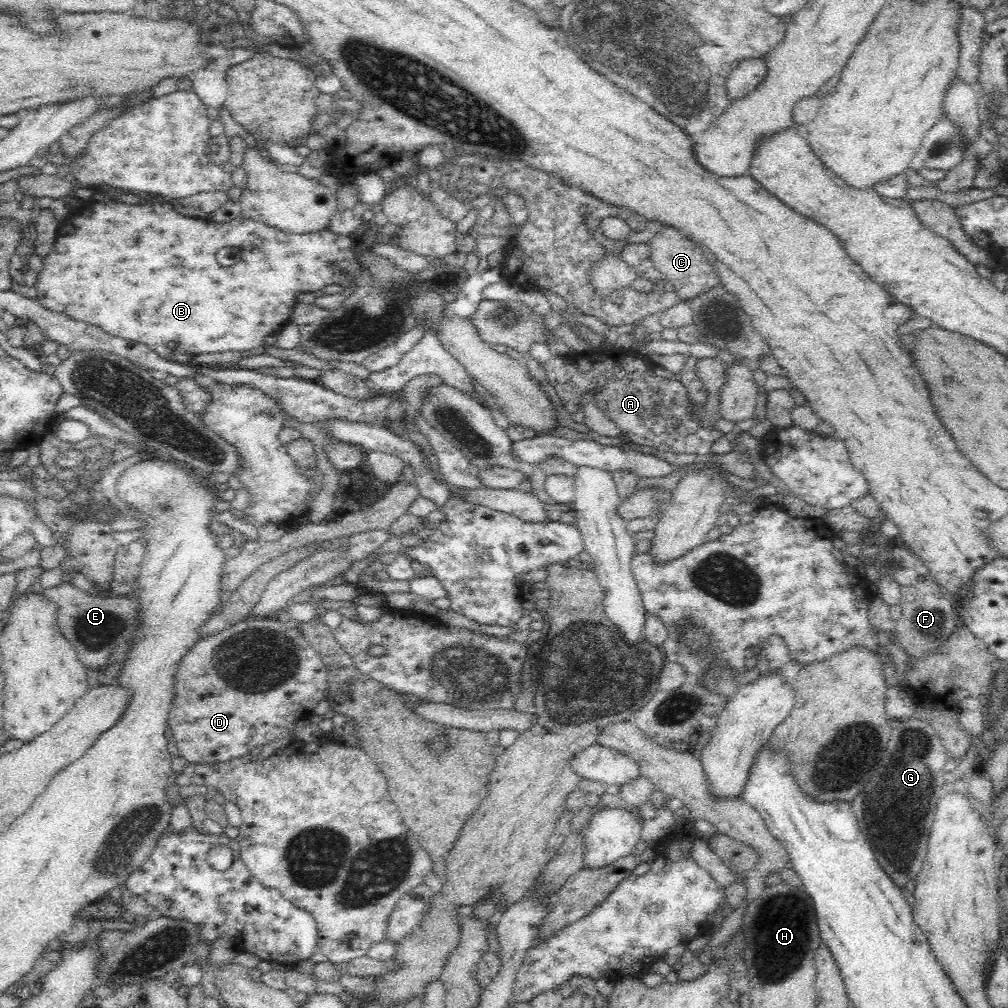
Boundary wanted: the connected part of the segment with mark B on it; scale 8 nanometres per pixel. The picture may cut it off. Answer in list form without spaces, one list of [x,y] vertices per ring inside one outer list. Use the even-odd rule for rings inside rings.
[[[88,200],[86,202],[80,202],[78,206],[72,210],[72,212],[69,212],[68,215],[62,220],[61,222],[62,226],[60,229],[58,229],[58,234],[56,236],[56,242],[54,242],[54,248],[52,248],[52,251],[47,255],[42,257],[42,272],[38,272],[37,274],[37,281],[34,287],[37,290],[37,297],[36,300],[39,301],[39,303],[43,306],[43,308],[46,308],[47,310],[50,310],[51,312],[56,312],[57,314],[64,314],[65,316],[68,316],[69,318],[72,318],[73,320],[76,320],[78,322],[84,322],[85,324],[92,324],[93,326],[96,326],[98,328],[102,328],[104,332],[107,332],[109,335],[112,336],[119,336],[121,339],[131,340],[132,342],[142,342],[142,344],[148,344],[148,348],[151,348],[154,350],[154,352],[157,352],[162,358],[168,359],[172,358],[175,353],[182,353],[186,354],[187,352],[192,353],[193,355],[198,354],[206,354],[209,352],[224,352],[227,350],[238,350],[238,352],[242,350],[250,350],[251,348],[256,348],[258,346],[263,346],[264,344],[264,338],[266,336],[275,335],[278,334],[282,329],[285,328],[285,325],[288,324],[288,321],[291,316],[291,309],[293,308],[294,304],[296,304],[296,294],[299,292],[316,292],[322,290],[324,286],[328,286],[328,284],[342,284],[342,286],[350,286],[350,278],[360,278],[360,274],[364,272],[364,270],[361,268],[361,264],[358,261],[357,254],[355,251],[355,240],[352,236],[349,235],[340,235],[333,233],[330,230],[323,230],[318,232],[309,232],[306,234],[294,234],[294,233],[288,233],[284,232],[281,229],[277,229],[274,227],[267,226],[263,223],[255,222],[254,220],[245,218],[245,217],[239,217],[235,220],[232,220],[228,223],[218,223],[212,221],[210,222],[210,219],[201,220],[200,218],[190,217],[190,216],[183,216],[181,212],[177,211],[170,202],[167,202],[166,204],[155,204],[152,202],[147,202],[145,204],[122,204],[122,202],[118,201],[111,201],[108,203],[102,203],[97,202],[93,200]],[[224,246],[242,246],[240,248],[240,262],[236,262],[234,266],[220,266],[218,262],[216,262],[216,252],[220,250],[220,248],[224,248]],[[168,342],[178,342],[178,348],[176,348],[176,352],[174,350],[168,350],[166,348],[166,344]]]

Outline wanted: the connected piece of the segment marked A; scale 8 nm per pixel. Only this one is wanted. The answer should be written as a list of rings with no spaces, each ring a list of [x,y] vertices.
[[[542,341],[531,344],[528,352],[544,368],[550,384],[556,389],[560,400],[562,400],[565,409],[569,413],[578,411],[578,400],[584,392],[595,390],[596,404],[600,407],[604,416],[609,418],[620,429],[620,432],[627,434],[631,442],[642,444],[642,446],[650,446],[653,449],[662,450],[664,453],[702,456],[711,454],[710,447],[712,444],[726,434],[715,426],[701,424],[699,418],[703,413],[705,404],[697,406],[692,403],[690,397],[688,397],[686,387],[678,379],[667,379],[654,375],[652,368],[655,367],[655,364],[646,360],[646,357],[640,356],[640,353],[635,354],[633,349],[602,347],[598,351],[580,356],[571,353],[570,355],[556,355],[550,353],[548,344]]]

